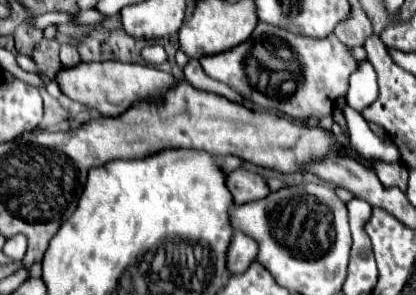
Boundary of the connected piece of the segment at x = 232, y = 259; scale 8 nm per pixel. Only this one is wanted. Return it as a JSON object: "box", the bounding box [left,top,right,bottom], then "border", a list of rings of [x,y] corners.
{"box":[226,231,256,273],"border":[[[234,231],[226,259],[228,259],[226,263],[228,273],[244,273],[248,265],[256,259],[256,241],[252,241],[242,231]]]}

